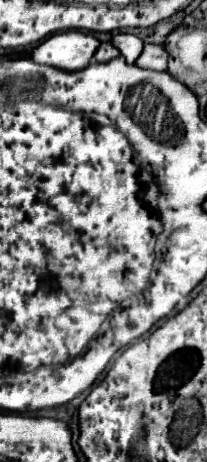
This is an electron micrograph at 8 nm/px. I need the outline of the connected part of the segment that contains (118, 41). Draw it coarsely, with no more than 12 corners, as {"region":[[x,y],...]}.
{"region":[[132,34],[112,36],[112,44],[134,64],[144,42]]}

